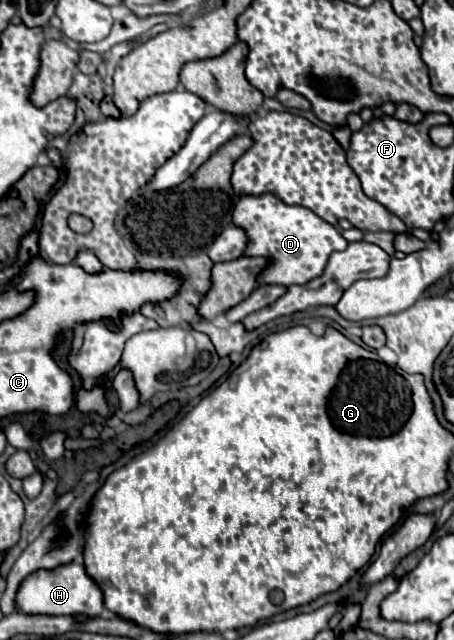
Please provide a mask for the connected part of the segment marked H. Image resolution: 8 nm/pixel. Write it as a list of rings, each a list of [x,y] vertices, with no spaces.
[[[82,562],[56,566],[54,570],[36,570],[20,584],[16,592],[16,610],[22,614],[48,614],[48,616],[104,616],[104,600],[100,588],[84,572]]]

